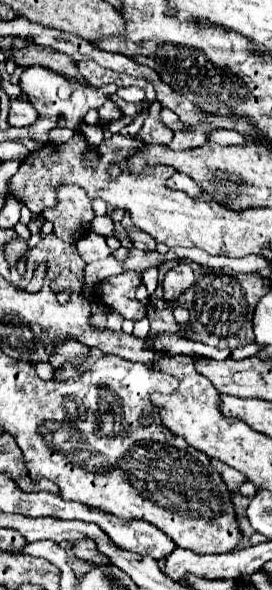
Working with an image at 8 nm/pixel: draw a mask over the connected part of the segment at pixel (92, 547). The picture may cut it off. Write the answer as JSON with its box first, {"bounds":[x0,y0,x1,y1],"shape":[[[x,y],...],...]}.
{"bounds":[74,538,110,566],"shape":[[[84,538],[84,540],[76,542],[74,554],[76,554],[78,558],[82,558],[82,560],[86,560],[86,562],[90,562],[90,564],[98,564],[98,566],[110,562],[110,558],[104,556],[104,554],[96,548],[96,542],[90,540],[90,538]]]}

